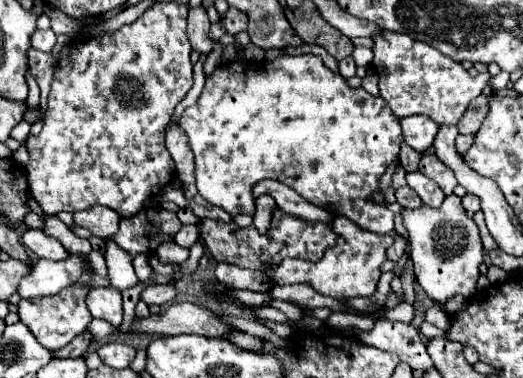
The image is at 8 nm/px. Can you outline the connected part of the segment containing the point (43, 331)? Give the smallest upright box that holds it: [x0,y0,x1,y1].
[18,273,92,351]

